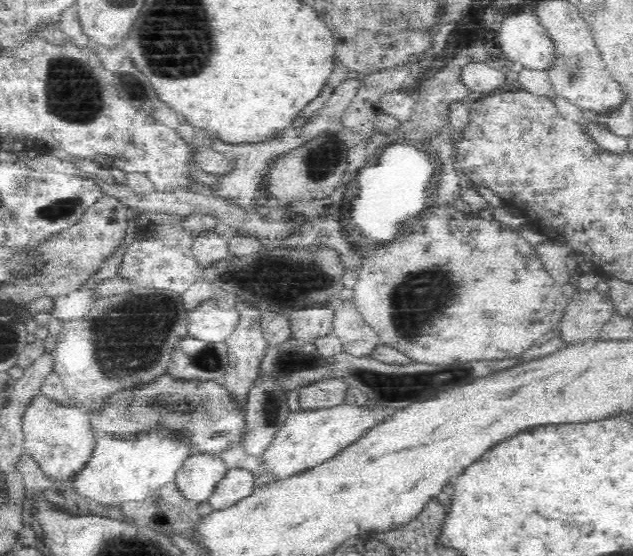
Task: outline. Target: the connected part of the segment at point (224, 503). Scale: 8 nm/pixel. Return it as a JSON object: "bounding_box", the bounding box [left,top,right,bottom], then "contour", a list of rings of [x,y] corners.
{"bounding_box":[208,468,257,512],"contour":[[[233,468],[227,472],[227,476],[215,488],[215,492],[211,494],[208,505],[214,512],[221,512],[237,505],[247,496],[251,496],[257,488],[255,488],[255,475],[247,469]]]}

